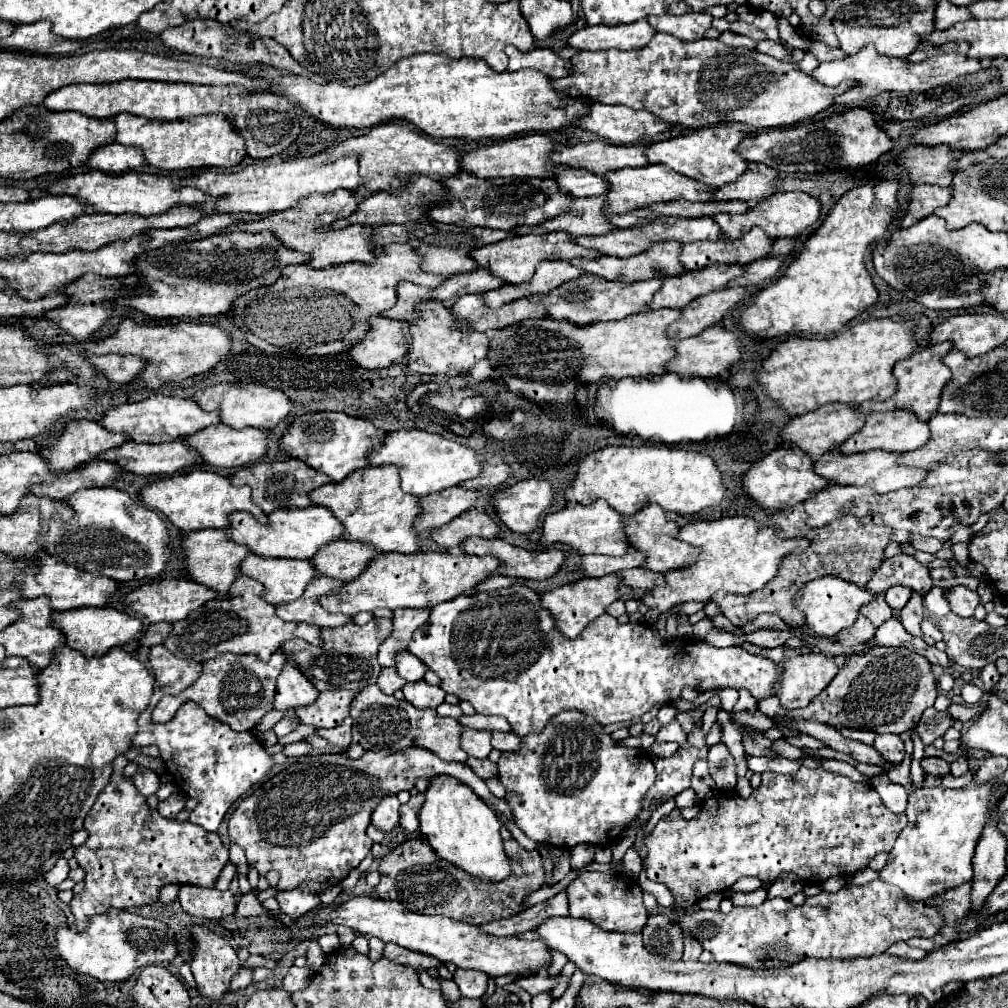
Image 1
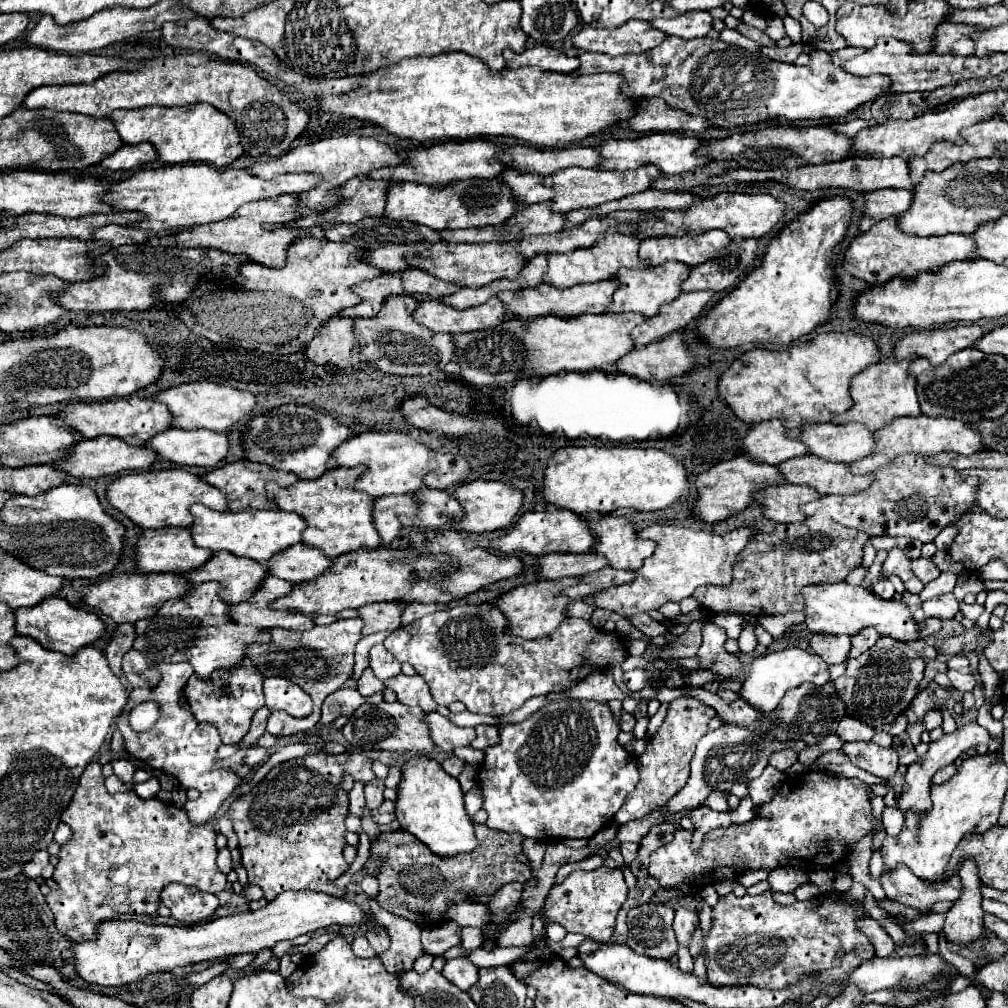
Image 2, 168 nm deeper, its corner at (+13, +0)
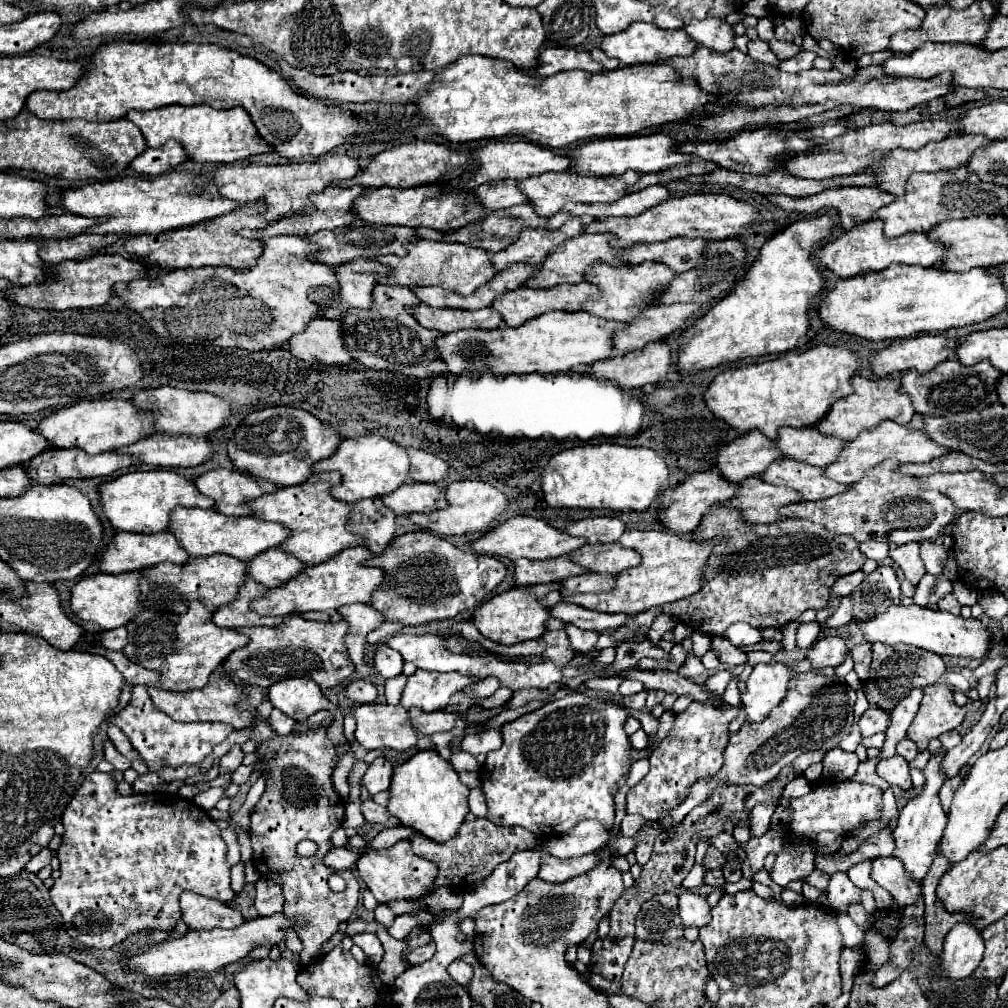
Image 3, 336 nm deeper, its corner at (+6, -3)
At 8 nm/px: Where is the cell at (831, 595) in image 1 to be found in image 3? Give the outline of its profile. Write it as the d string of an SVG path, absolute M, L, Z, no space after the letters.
M890 605L884 613L874 615L868 621L852 621L852 625L860 631L864 641L870 643L908 643L920 649L926 649L936 655L956 655L956 657L982 657L988 649L988 631L986 625L974 617L962 619L952 613L932 611L920 605Z

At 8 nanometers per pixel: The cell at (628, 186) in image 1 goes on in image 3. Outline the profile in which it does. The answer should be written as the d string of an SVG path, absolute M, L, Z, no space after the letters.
M570 171L568 173L544 173L540 177L534 177L534 179L530 177L528 181L520 181L520 189L528 195L536 213L540 213L542 217L552 217L570 201L572 203L614 203L628 193L626 187L628 185L620 177L586 177L574 171L572 173Z

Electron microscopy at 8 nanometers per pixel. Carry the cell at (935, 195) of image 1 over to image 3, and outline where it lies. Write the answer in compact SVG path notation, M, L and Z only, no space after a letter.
M840 187L840 189L830 189L830 191L824 191L824 193L818 193L818 195L810 195L810 197L800 197L800 199L794 199L794 197L788 197L788 195L770 195L768 197L772 203L780 205L782 209L786 211L800 211L800 213L814 213L822 207L834 207L840 211L840 219L842 219L842 227L846 231L854 229L856 225L862 225L866 221L870 221L876 211L884 205L890 205L896 195L894 193L884 193L876 187Z

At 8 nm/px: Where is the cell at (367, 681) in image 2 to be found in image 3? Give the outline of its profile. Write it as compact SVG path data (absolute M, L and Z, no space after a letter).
M366 679L352 681L346 687L346 697L352 699L352 701L356 701L356 703L374 703L374 699L376 699L376 687L374 687L374 683L370 683Z

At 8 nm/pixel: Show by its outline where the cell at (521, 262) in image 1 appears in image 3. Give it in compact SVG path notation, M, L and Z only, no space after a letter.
M418 241L416 245L408 245L406 257L396 255L384 255L378 261L384 265L390 265L394 271L392 275L380 275L382 283L388 285L402 285L402 287L430 287L438 285L444 289L450 289L458 295L472 295L480 285L488 283L496 277L496 267L490 261L488 251L468 247L462 243L444 243L444 241Z

